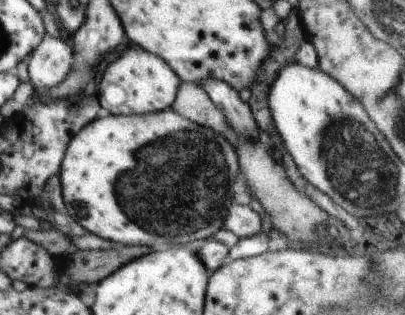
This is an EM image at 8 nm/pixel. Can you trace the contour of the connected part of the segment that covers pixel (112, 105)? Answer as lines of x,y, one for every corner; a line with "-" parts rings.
131,46
107,66
97,98
100,106
111,115
151,114
172,107
181,84
177,74
159,56

